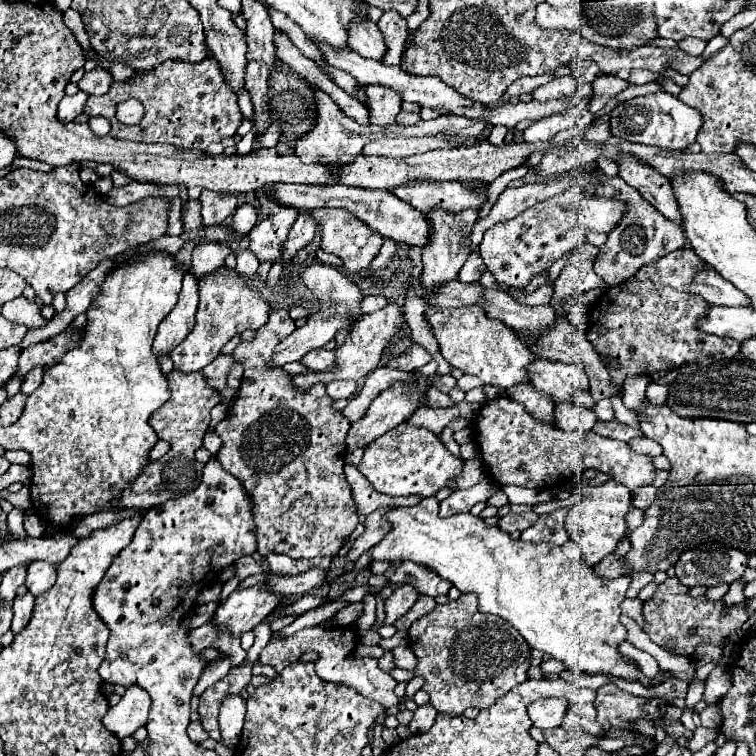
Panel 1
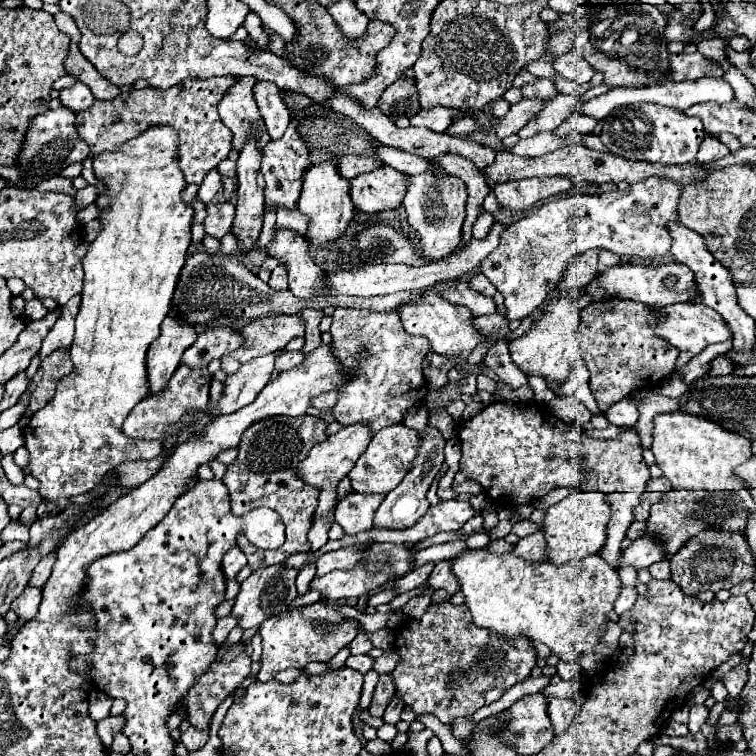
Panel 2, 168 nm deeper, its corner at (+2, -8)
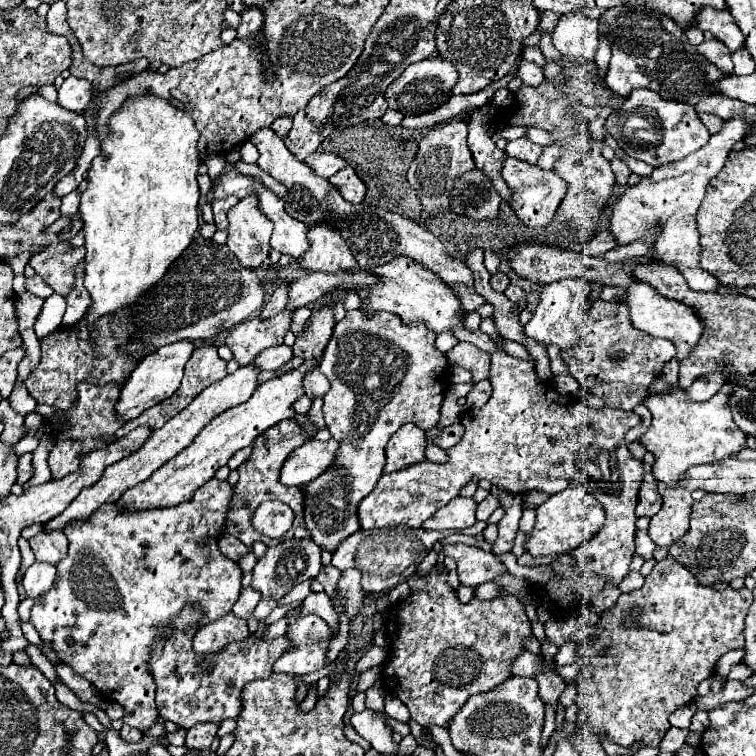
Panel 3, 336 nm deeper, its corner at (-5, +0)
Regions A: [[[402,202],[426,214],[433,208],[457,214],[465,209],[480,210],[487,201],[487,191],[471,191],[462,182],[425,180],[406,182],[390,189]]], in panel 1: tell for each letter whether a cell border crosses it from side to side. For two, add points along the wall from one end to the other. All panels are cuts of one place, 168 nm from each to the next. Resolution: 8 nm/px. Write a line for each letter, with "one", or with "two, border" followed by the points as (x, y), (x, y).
A: one

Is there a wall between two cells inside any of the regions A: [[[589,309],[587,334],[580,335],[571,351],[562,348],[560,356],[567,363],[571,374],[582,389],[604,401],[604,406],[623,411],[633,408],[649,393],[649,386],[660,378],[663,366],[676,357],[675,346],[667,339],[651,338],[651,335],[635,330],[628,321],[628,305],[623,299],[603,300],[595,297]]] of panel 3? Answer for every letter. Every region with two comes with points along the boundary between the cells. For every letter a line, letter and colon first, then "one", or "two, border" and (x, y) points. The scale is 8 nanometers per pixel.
A: one

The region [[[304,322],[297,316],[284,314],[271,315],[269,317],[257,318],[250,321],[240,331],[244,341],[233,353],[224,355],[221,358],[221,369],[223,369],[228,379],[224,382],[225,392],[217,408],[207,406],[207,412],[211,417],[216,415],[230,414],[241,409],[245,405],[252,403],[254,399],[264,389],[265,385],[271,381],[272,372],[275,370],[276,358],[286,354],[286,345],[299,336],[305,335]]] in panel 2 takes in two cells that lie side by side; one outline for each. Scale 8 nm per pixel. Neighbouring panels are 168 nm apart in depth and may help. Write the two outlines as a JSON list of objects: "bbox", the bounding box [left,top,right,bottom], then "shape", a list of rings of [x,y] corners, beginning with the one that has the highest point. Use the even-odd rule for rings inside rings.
[{"bbox":[221,315,305,376],"shape":[[[271,315],[250,321],[240,331],[244,341],[233,353],[221,358],[221,369],[228,376],[235,375],[244,363],[268,355],[305,335],[304,322],[297,316]]]},{"bbox":[207,346,286,417],"shape":[[[284,346],[268,355],[256,357],[248,363],[244,363],[237,374],[229,376],[224,382],[225,392],[217,408],[214,409],[211,405],[207,406],[207,412],[211,417],[233,413],[233,411],[252,403],[265,385],[271,381],[276,358],[286,354],[286,350],[286,346]]]}]

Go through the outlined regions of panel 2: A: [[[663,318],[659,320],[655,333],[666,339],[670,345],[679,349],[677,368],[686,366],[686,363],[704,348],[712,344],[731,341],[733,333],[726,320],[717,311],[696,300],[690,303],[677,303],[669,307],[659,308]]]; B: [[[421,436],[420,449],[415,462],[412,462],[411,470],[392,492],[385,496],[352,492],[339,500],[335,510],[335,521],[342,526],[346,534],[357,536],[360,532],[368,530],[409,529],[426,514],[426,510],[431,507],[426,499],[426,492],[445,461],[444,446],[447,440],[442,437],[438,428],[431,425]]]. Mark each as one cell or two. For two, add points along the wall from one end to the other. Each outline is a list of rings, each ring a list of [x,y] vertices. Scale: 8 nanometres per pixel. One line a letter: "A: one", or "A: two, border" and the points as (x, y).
A: one
B: two, border (385, 496), (374, 511), (371, 529)

